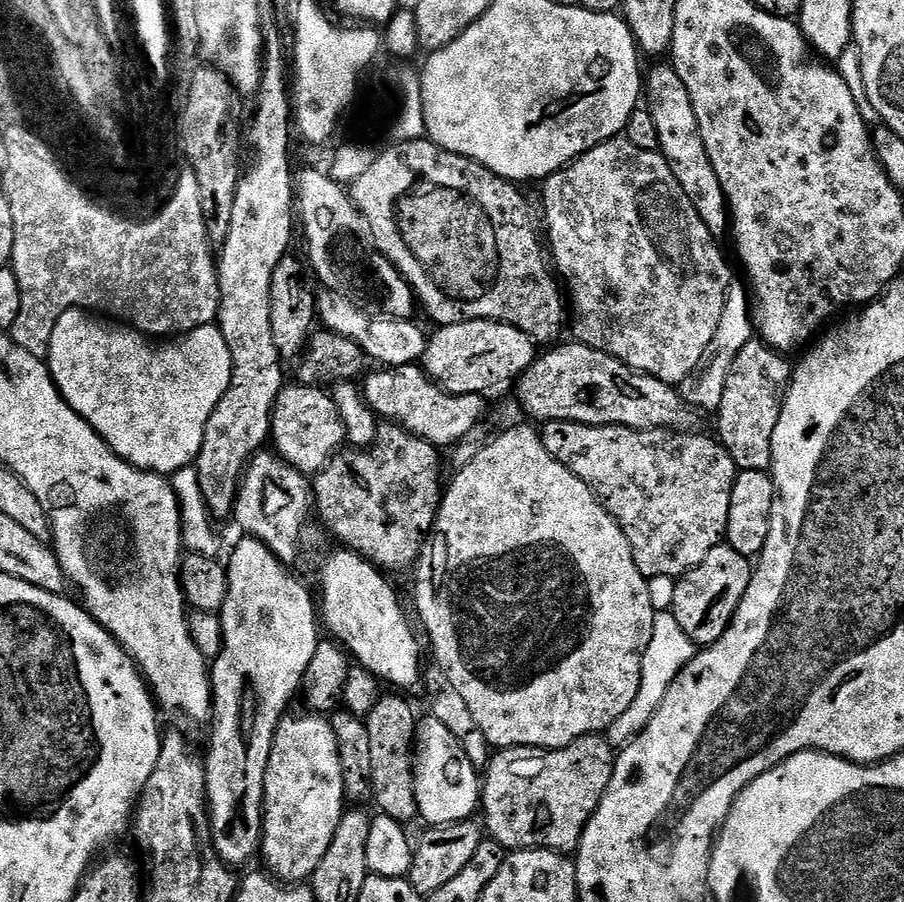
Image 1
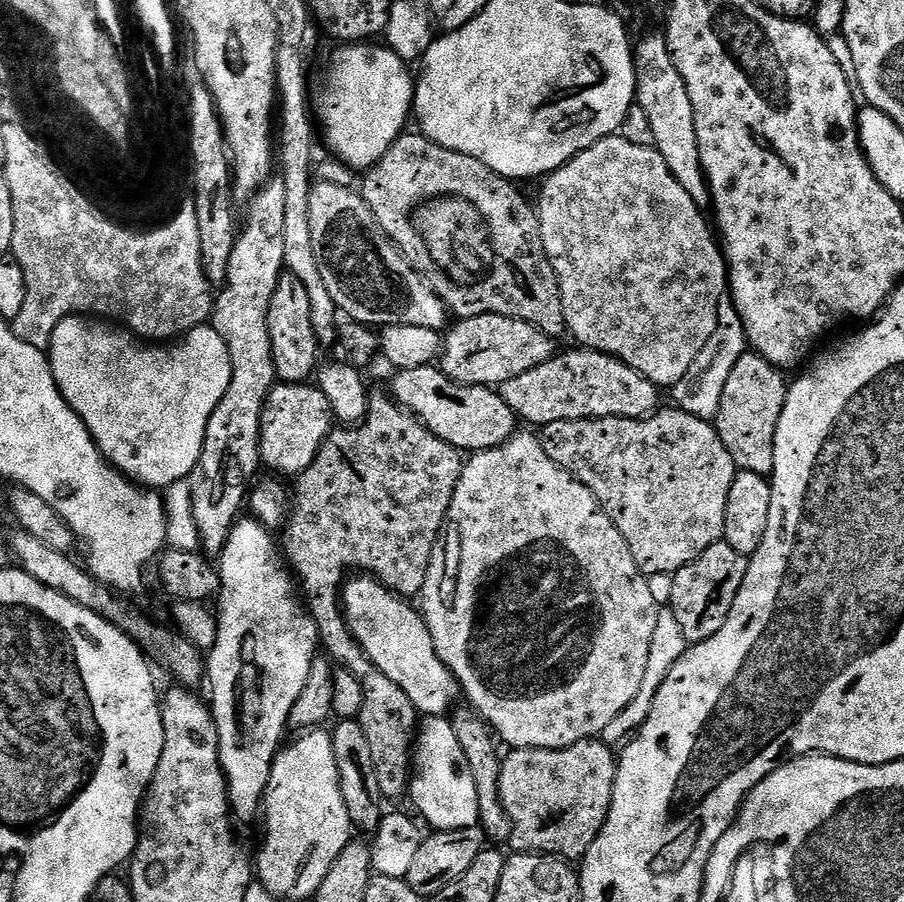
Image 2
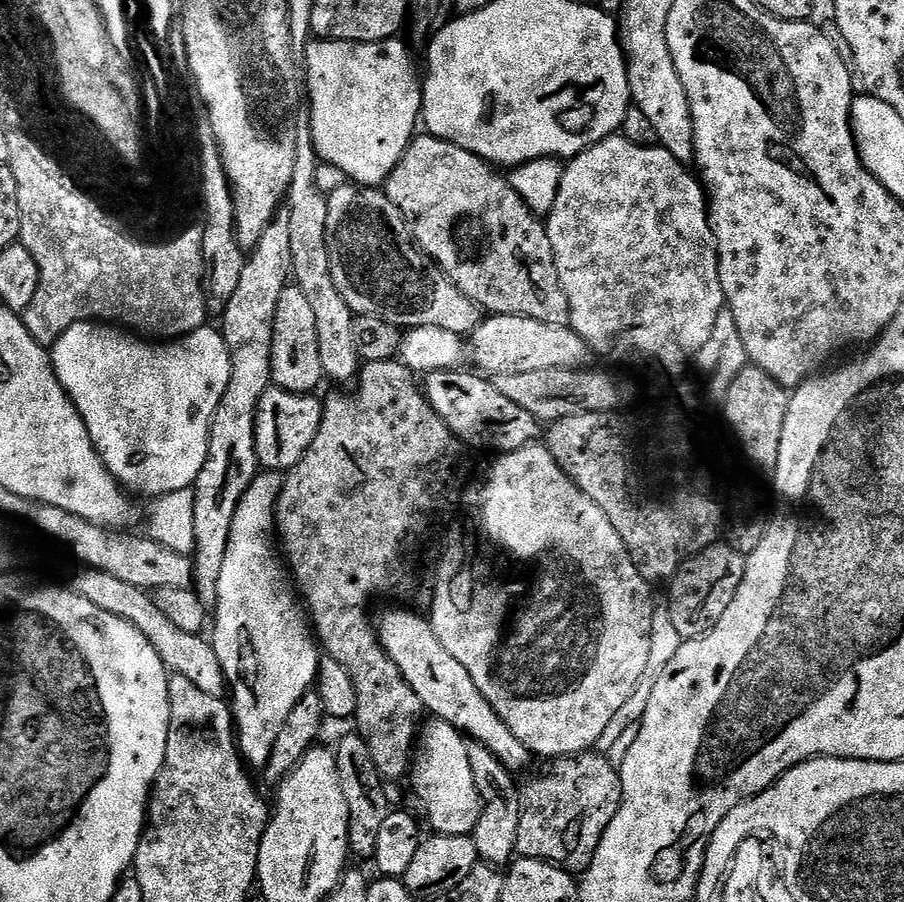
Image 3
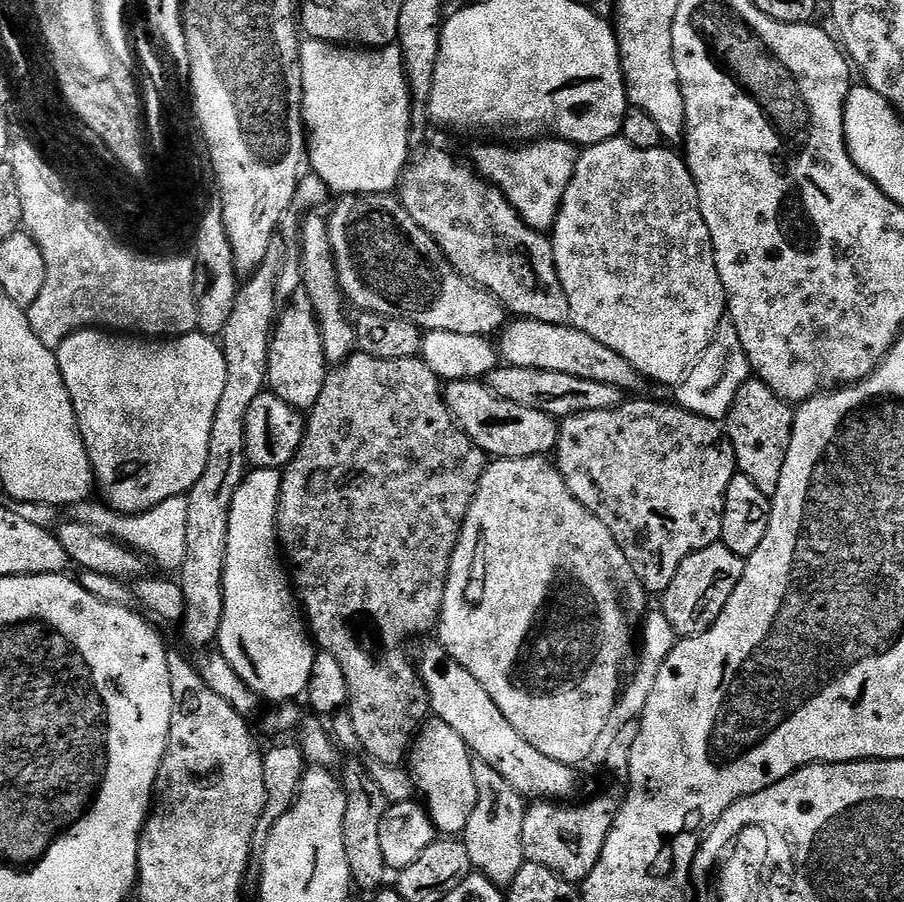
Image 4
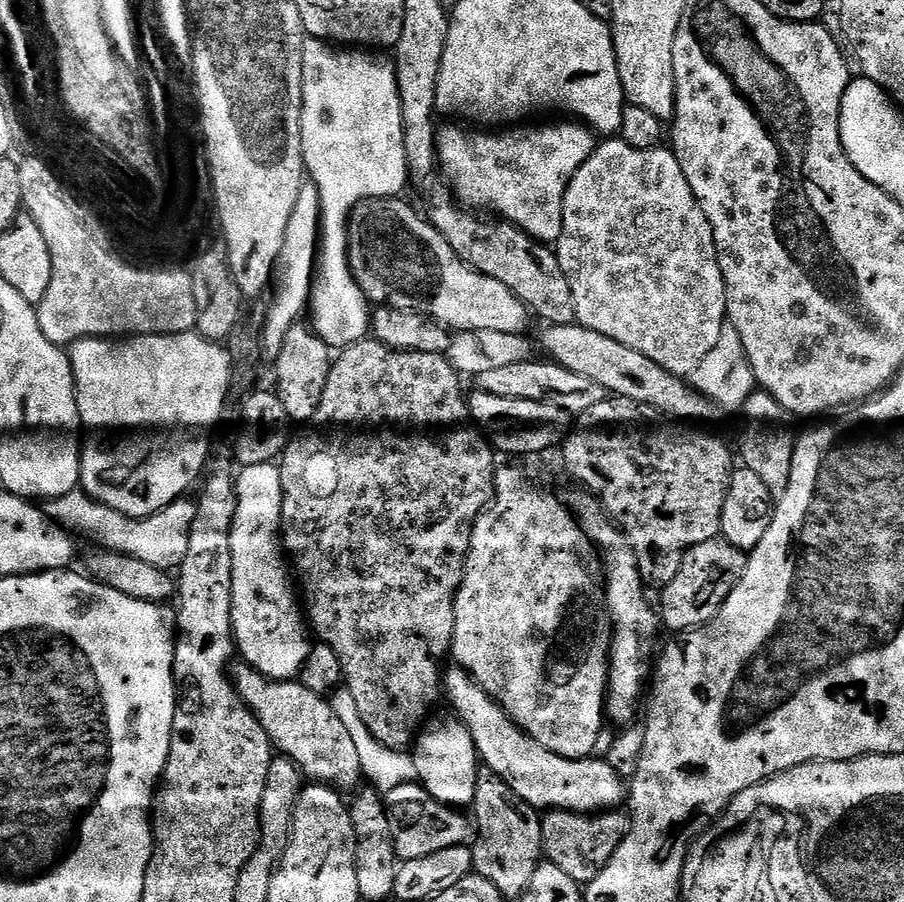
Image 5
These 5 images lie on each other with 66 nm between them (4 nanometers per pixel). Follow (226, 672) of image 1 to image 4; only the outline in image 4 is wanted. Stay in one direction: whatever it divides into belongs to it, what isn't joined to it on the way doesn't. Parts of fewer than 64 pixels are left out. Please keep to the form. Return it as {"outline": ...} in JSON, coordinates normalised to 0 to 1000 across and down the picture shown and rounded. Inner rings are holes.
{"outline":[[[279,519],[263,543],[259,543],[248,629],[248,680],[241,706],[242,723],[272,756],[280,773],[288,775],[289,772],[292,776],[302,776],[302,782],[305,783],[326,777],[326,772],[337,771],[343,756],[343,743],[347,743],[347,729],[352,722],[334,682],[325,647],[308,602],[305,571],[310,564],[310,529],[311,524],[304,519]]]}

